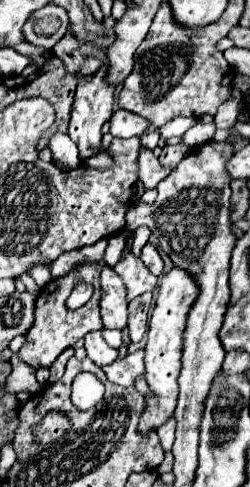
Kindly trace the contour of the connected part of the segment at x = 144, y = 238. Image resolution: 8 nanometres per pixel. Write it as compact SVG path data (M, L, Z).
M141 226L135 230L135 239L132 246L133 255L139 257L141 249L148 242L148 239L151 235L151 231L146 226Z

